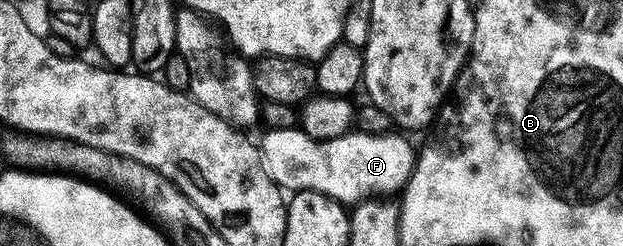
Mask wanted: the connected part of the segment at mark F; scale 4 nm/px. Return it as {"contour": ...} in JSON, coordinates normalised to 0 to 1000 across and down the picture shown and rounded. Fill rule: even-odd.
{"contour":[[[446,516],[433,533],[417,577],[417,626],[421,679],[430,703],[438,744],[457,768],[461,780],[474,776],[512,776],[530,809],[541,809],[551,833],[568,833],[576,817],[605,785],[632,785],[650,764],[665,695],[668,598],[663,598],[653,553],[621,541],[616,549],[597,549],[592,541],[560,541],[538,565],[504,565],[490,533],[472,516]]]}

